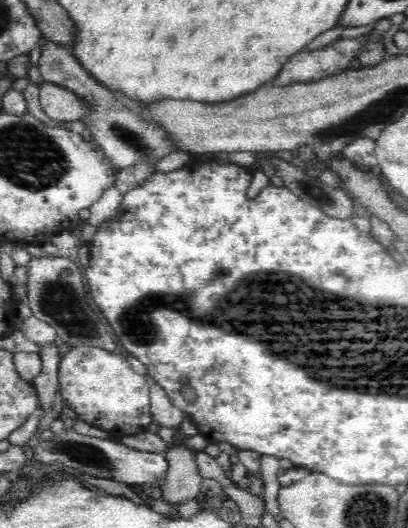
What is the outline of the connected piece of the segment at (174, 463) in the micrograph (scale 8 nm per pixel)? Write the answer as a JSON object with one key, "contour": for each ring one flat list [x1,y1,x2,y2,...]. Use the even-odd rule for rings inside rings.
{"contour":[[173,445,165,453,168,468,160,486,163,501,177,506,181,502,198,499,203,476,199,473,195,459,195,452,182,445]]}

